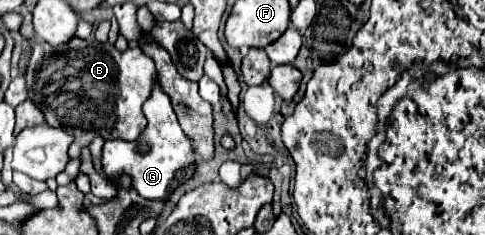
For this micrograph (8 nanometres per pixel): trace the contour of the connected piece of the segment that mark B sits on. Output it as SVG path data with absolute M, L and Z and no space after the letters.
M72 38L68 44L62 44L58 48L46 42L38 42L32 44L32 58L24 76L30 100L42 110L46 124L62 128L74 136L74 142L68 152L70 158L80 156L80 150L88 146L96 136L102 136L106 140L116 140L116 138L136 140L146 128L146 116L142 112L142 104L150 98L154 90L156 68L154 60L148 58L140 48L128 48L124 52L118 52L108 42L102 44L96 40L80 40L80 38Z

